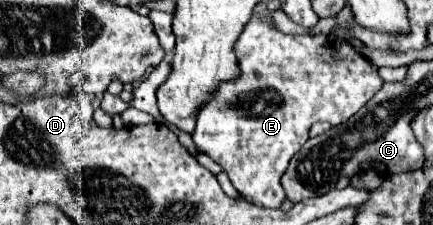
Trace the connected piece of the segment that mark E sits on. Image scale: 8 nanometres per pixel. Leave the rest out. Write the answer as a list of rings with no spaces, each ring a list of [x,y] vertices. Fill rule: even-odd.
[[[257,17],[251,19],[251,21],[247,23],[247,27],[243,29],[243,33],[239,35],[239,39],[237,39],[237,43],[235,43],[235,55],[237,55],[237,59],[239,59],[239,71],[241,71],[241,75],[235,77],[233,81],[223,81],[223,83],[213,91],[211,99],[209,99],[209,101],[199,109],[199,113],[197,113],[197,125],[195,125],[195,131],[193,131],[191,137],[193,137],[195,145],[197,145],[197,149],[199,149],[201,153],[207,153],[213,161],[217,161],[217,163],[223,167],[223,171],[229,175],[233,187],[235,187],[247,201],[251,201],[251,203],[255,203],[255,205],[261,205],[261,207],[279,207],[281,201],[285,199],[285,193],[283,193],[283,189],[281,189],[279,179],[281,179],[281,175],[285,173],[285,169],[287,169],[291,157],[293,157],[293,155],[305,145],[305,141],[309,139],[309,127],[311,127],[313,123],[317,123],[317,121],[327,121],[327,123],[331,123],[331,125],[341,125],[341,123],[345,123],[349,117],[353,117],[353,115],[377,93],[377,89],[381,89],[383,81],[381,81],[379,75],[377,75],[377,67],[375,67],[373,63],[369,63],[359,51],[355,51],[355,49],[349,45],[349,41],[339,39],[339,37],[333,37],[333,35],[285,35],[285,33],[279,33],[277,29],[273,29],[273,27],[269,25],[267,19],[257,19]]]

